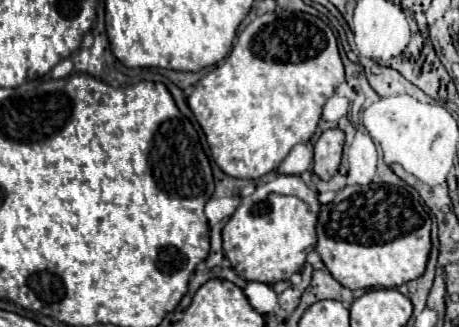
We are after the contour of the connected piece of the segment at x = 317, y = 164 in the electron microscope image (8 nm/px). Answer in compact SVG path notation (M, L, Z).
M337 128L335 130L325 130L319 136L319 140L315 142L313 172L321 180L329 180L339 170L343 142L345 142L345 134L341 130L337 130Z

